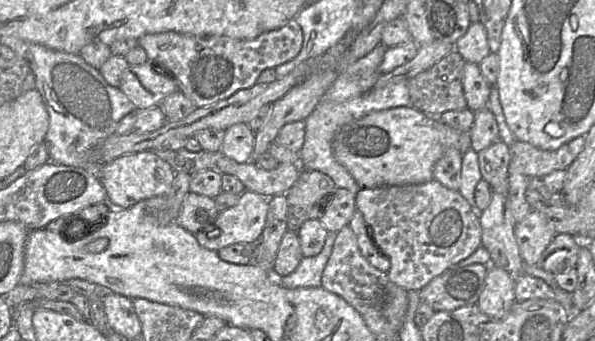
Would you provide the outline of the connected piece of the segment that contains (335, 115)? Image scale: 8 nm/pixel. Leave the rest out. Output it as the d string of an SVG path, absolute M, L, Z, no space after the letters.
M409 79L388 84L382 89L372 88L368 92L345 102L321 101L304 121L305 137L299 152L299 165L303 170L317 170L328 175L333 179L336 188L347 189L356 195L361 188L346 168L337 162L333 156L332 141L335 133L343 125L360 119L371 112L403 106L411 106Z

